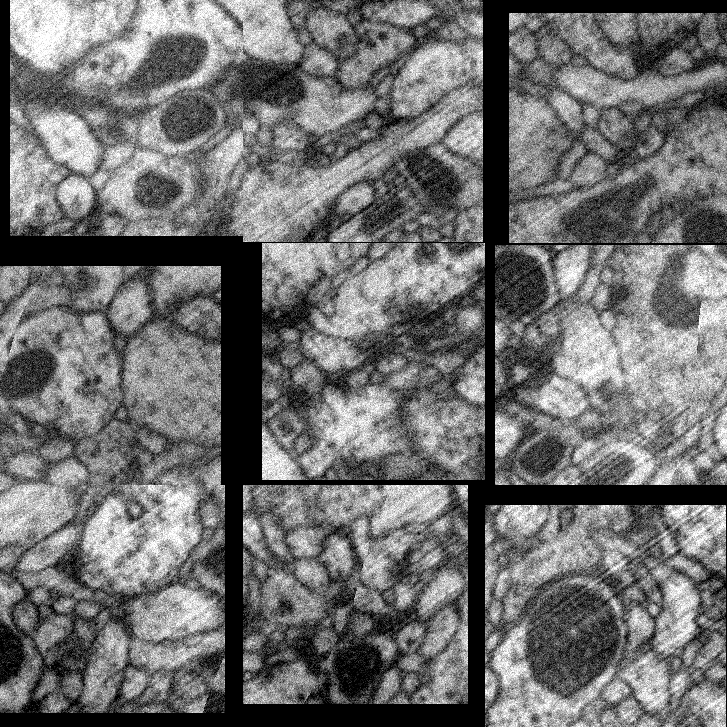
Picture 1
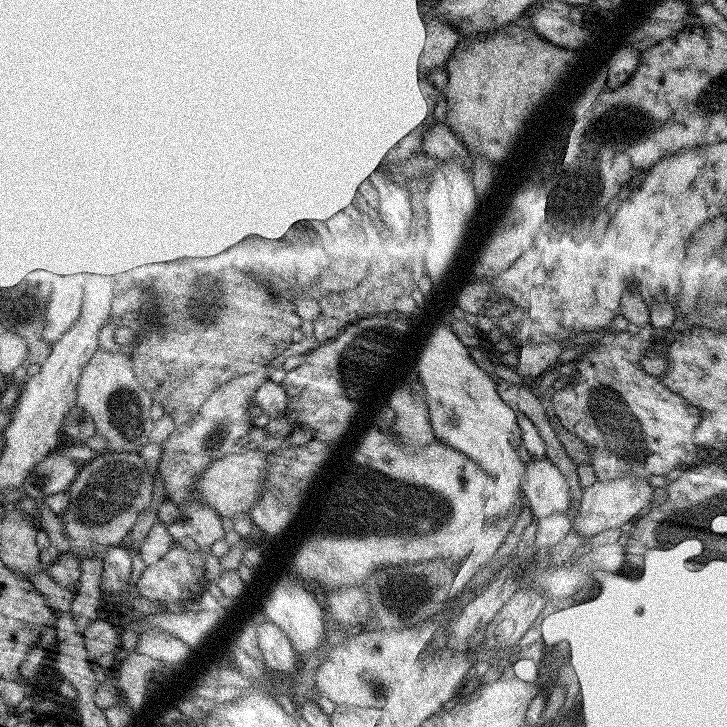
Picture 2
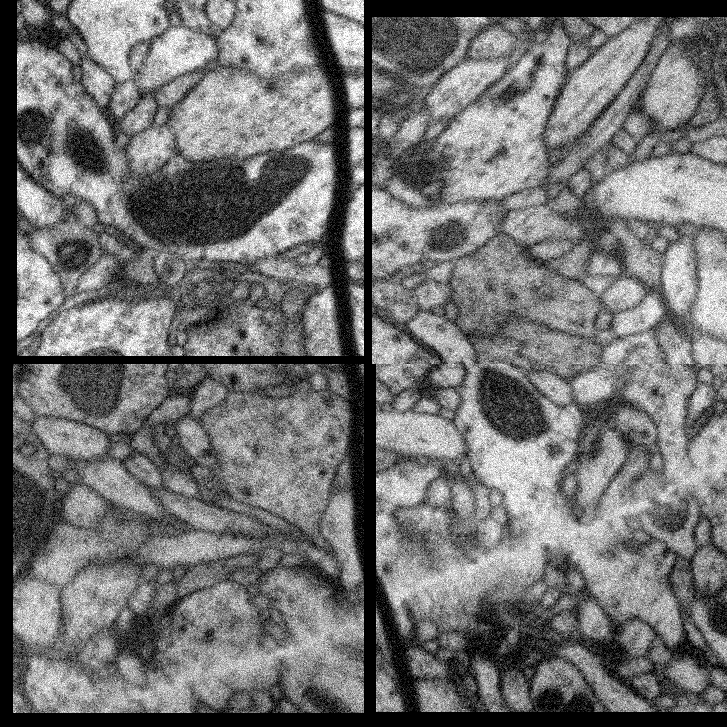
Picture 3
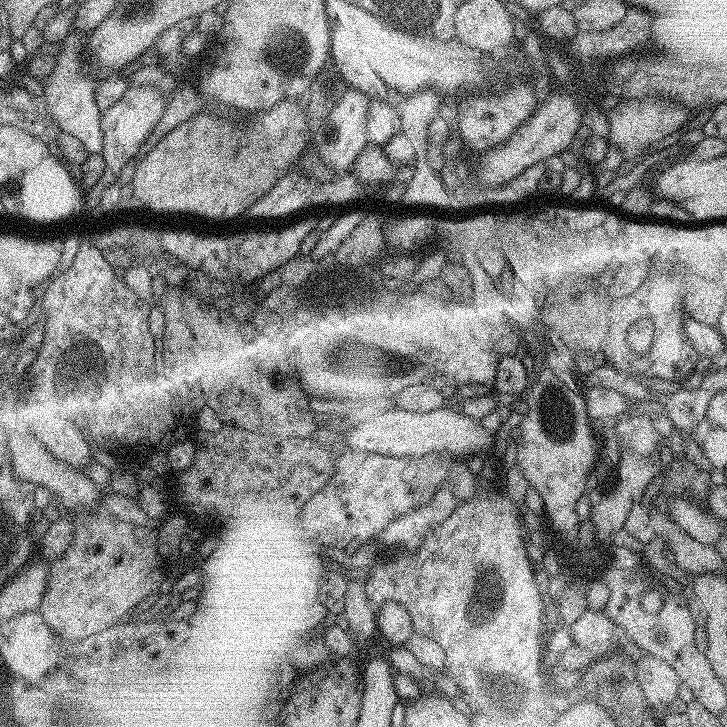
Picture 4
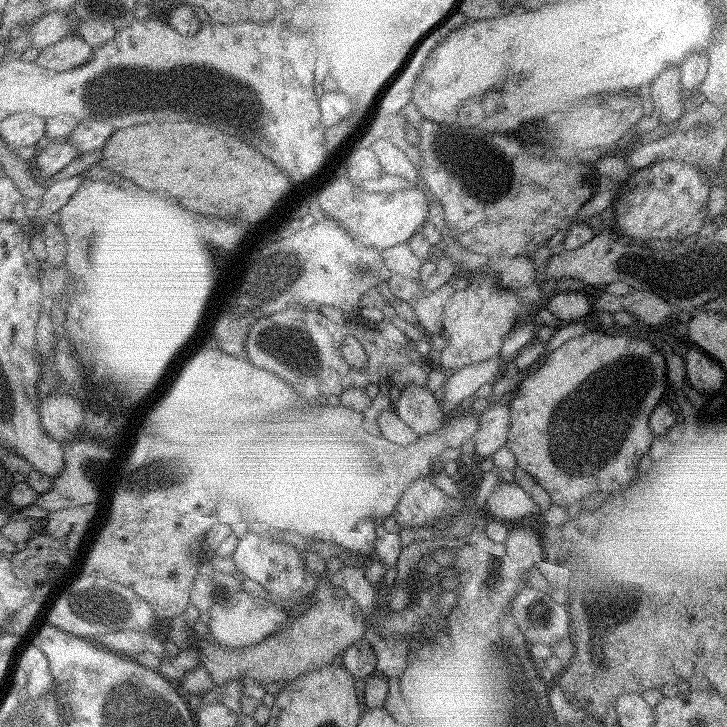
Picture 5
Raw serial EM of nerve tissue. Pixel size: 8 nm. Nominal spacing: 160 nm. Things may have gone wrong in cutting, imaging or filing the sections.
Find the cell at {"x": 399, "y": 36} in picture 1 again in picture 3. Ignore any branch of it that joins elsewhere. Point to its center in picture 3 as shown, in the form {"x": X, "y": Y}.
{"x": 65, "y": 437}

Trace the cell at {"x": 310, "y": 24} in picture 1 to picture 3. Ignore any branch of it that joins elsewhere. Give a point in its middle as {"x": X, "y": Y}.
{"x": 208, "y": 395}

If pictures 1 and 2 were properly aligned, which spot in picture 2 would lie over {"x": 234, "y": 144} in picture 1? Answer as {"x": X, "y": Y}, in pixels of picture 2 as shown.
{"x": 439, "y": 676}

